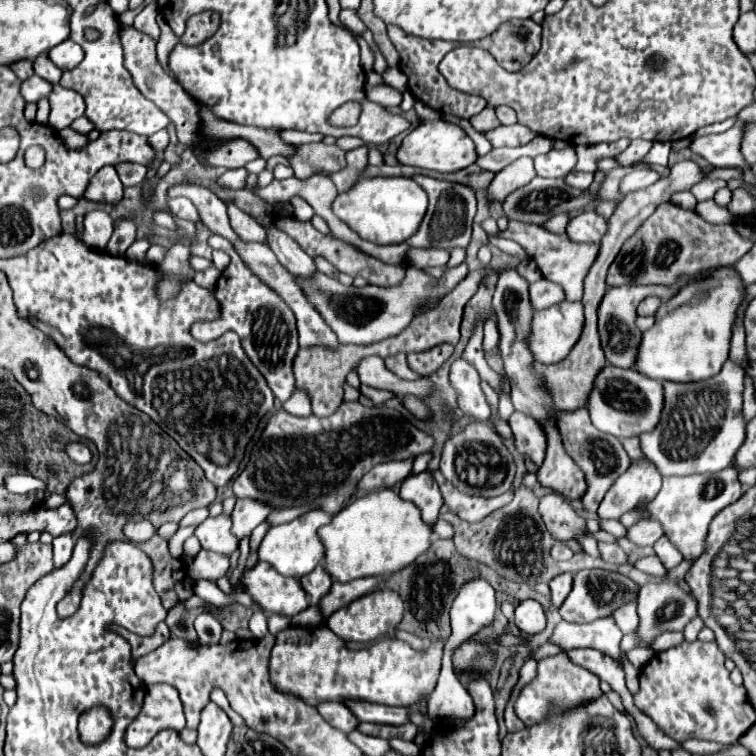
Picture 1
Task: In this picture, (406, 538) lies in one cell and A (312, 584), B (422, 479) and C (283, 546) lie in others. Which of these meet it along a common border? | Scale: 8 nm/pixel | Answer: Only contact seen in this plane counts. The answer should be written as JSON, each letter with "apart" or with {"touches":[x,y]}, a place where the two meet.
{"A":{"touches":[327,572]},"B":{"touches":[415,506]},"C":{"touches":[320,540]}}

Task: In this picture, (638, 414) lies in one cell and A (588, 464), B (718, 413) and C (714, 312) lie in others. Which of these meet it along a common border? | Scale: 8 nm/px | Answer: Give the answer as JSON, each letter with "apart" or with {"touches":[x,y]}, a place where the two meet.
{"A":{"touches":[598,428]},"B":{"touches":[662,413]},"C":{"touches":[647,376]}}

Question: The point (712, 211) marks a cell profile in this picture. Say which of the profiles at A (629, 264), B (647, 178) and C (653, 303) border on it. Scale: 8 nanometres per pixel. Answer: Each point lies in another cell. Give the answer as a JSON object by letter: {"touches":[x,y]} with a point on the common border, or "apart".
{"A":{"touches":[710,222]},"B":"apart","C":"apart"}

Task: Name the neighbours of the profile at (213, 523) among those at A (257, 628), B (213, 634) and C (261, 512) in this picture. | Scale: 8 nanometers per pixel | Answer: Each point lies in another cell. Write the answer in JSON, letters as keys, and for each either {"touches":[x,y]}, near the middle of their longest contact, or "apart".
{"A":"apart","B":"apart","C":{"touches":[231,531]}}

